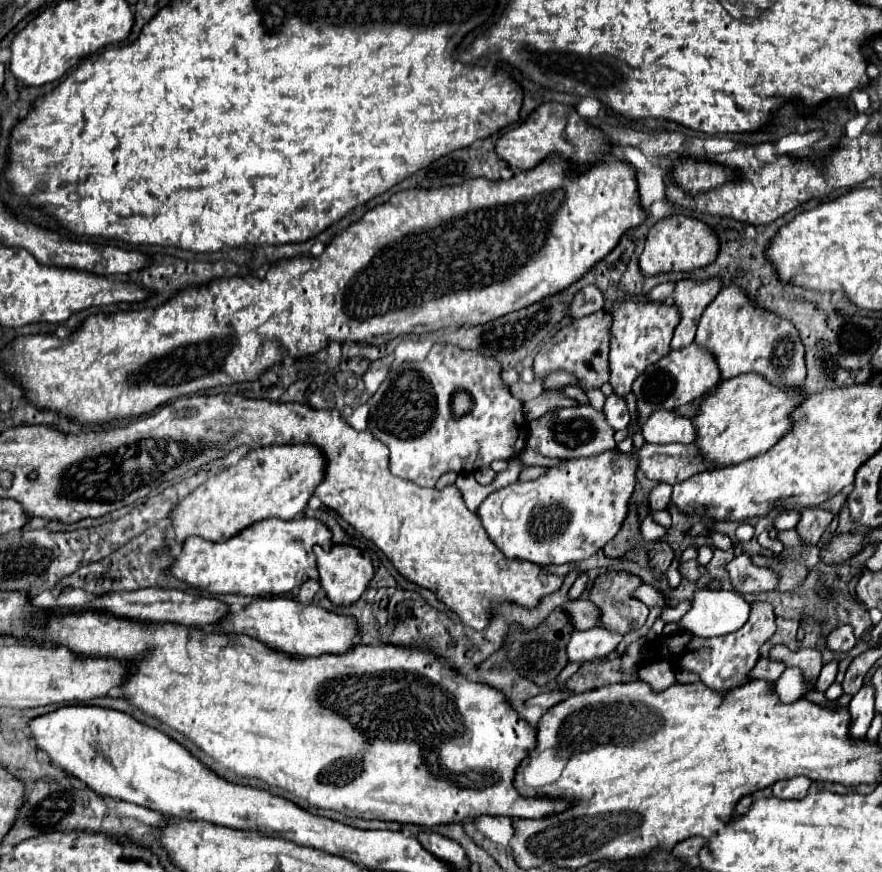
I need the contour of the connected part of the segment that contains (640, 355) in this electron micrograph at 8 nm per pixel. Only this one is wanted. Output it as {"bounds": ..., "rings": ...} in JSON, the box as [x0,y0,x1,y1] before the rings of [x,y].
{"bounds":[611,302,679,396],"rings":[[[615,302],[611,308],[611,386],[615,394],[625,396],[631,392],[631,384],[643,370],[655,364],[659,358],[665,358],[671,352],[673,330],[679,324],[677,306],[665,302]]]}

